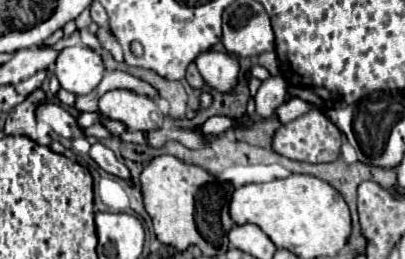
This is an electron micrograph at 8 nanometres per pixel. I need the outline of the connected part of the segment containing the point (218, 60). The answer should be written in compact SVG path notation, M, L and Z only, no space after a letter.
M204 52L196 58L204 82L222 94L230 94L240 80L240 64L226 52Z

